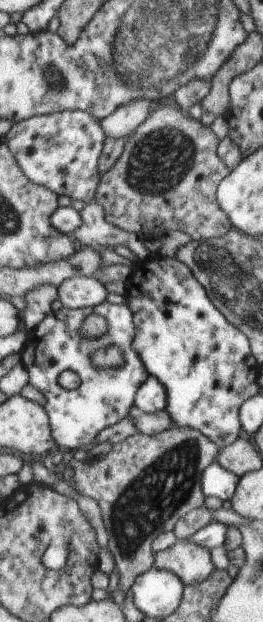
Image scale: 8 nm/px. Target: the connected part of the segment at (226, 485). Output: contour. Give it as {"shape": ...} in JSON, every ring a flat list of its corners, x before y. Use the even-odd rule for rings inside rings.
{"shape":[[214,462,203,472,203,492,206,496,216,496,220,500,231,500,238,490,239,477]]}

